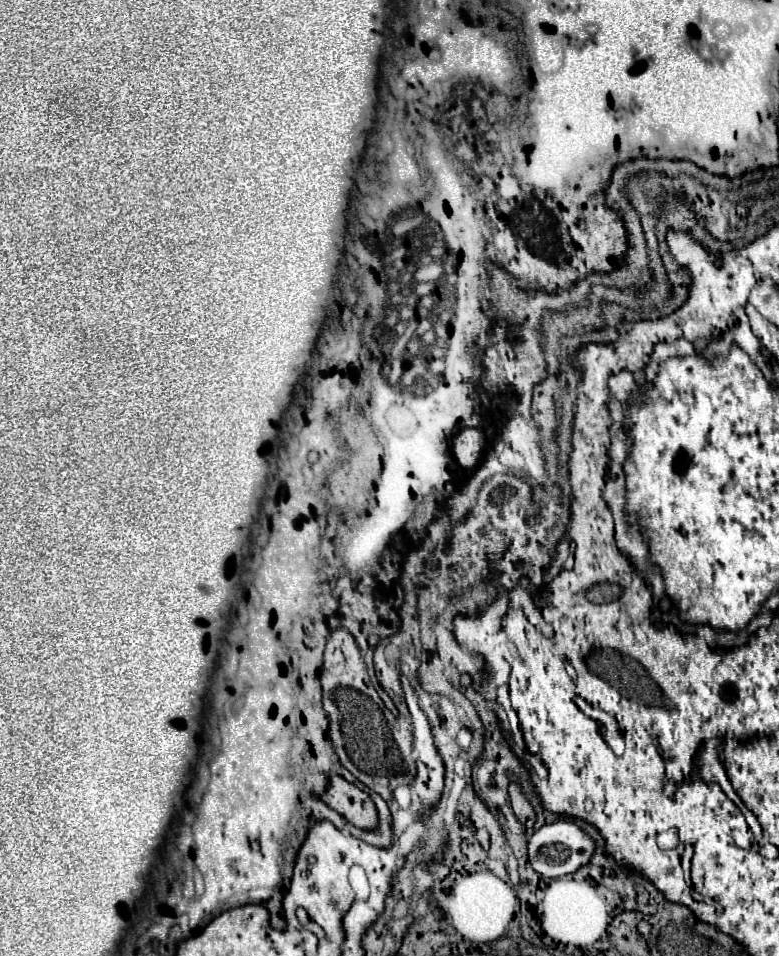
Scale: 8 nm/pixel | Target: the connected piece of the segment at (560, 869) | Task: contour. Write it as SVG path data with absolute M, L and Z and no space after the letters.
M559 820L553 824L547 824L539 830L529 840L529 862L535 872L549 876L549 878L559 878L571 872L577 872L581 866L587 866L591 862L591 856L595 852L595 842L589 834L585 834L575 822L571 820Z

